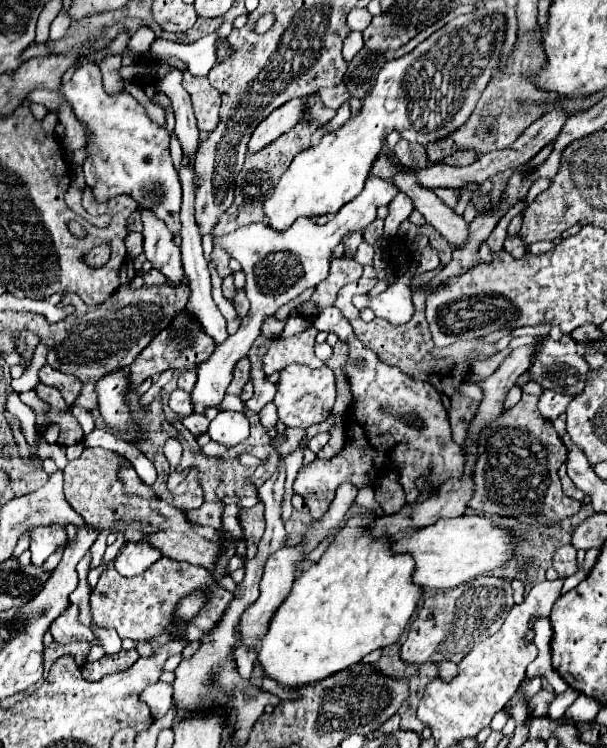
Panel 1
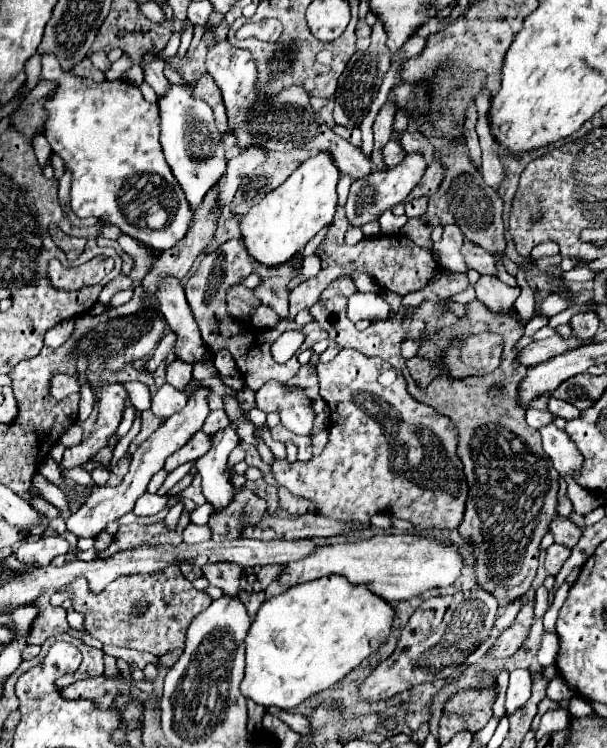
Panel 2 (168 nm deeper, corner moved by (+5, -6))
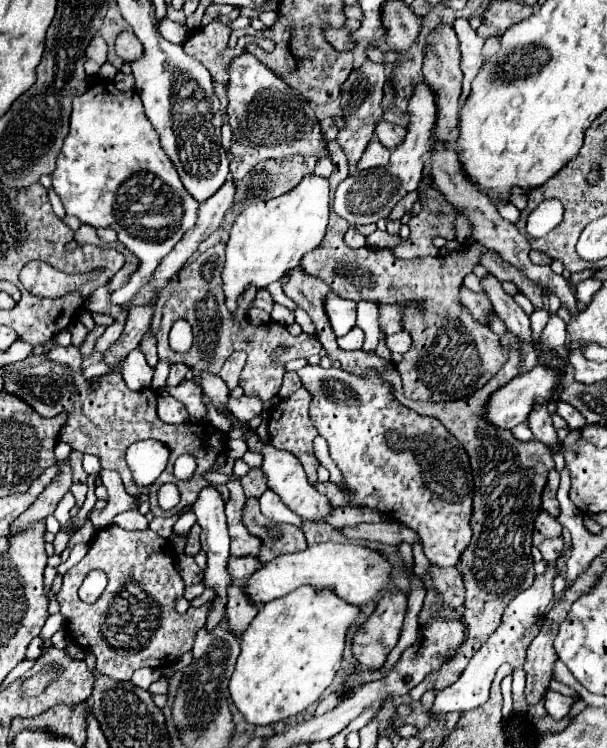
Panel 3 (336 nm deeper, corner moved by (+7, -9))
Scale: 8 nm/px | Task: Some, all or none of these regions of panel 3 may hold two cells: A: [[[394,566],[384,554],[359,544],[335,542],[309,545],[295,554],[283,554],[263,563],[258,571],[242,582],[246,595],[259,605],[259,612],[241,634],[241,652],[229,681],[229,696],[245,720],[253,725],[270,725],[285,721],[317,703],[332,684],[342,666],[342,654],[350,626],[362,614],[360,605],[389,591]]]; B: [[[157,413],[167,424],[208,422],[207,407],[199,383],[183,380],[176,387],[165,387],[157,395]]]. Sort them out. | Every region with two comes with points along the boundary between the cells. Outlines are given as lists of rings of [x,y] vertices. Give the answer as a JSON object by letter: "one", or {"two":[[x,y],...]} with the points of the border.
{"A":{"two":[[260,606],[304,584],[317,588],[329,587],[349,603],[359,606]]},"B":{"two":[[164,390],[173,395],[185,407],[189,420]]}}

